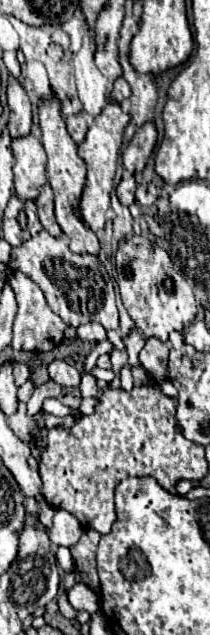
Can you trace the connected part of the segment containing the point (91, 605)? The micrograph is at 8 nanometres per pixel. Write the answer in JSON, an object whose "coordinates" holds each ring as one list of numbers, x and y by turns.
{"coordinates":[[76,582,70,592,68,592,68,602,72,604,74,610,86,610,88,614,96,612,100,608,98,604,98,596,90,590,90,586,86,586,84,582]]}

